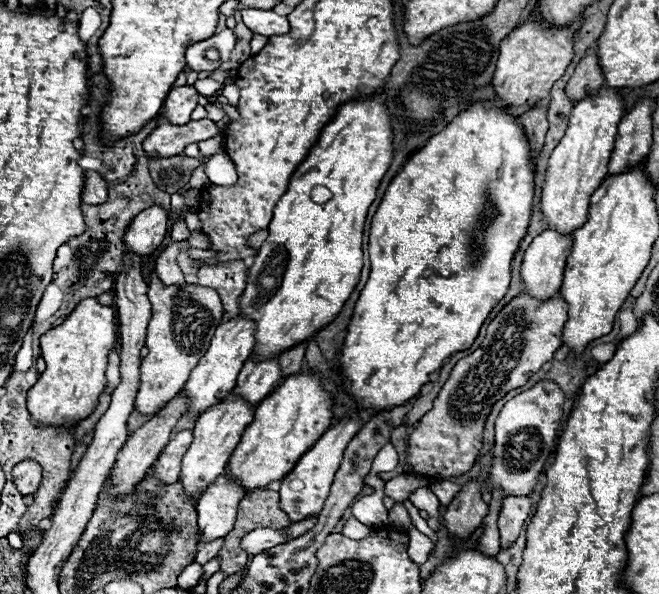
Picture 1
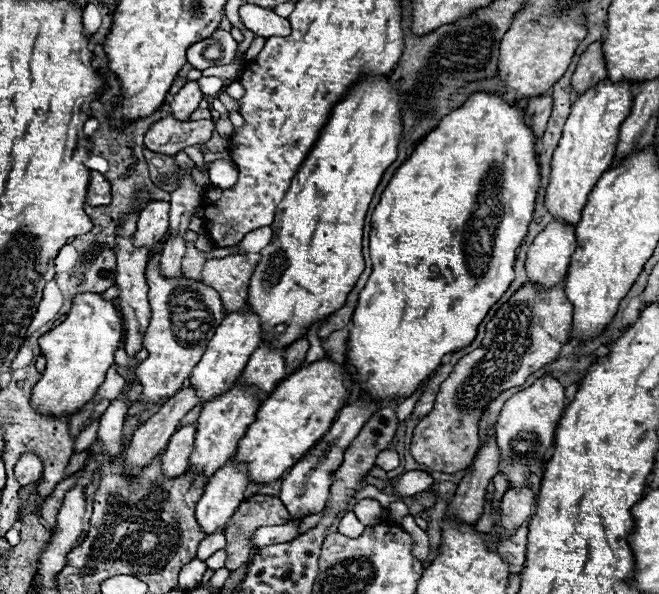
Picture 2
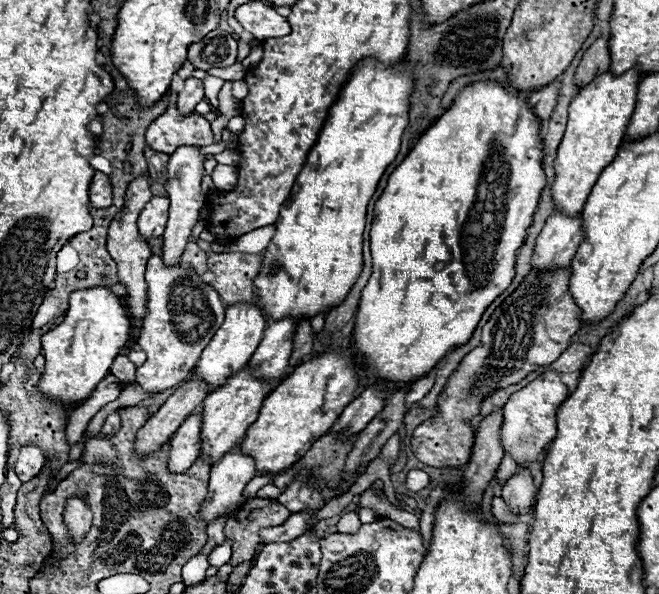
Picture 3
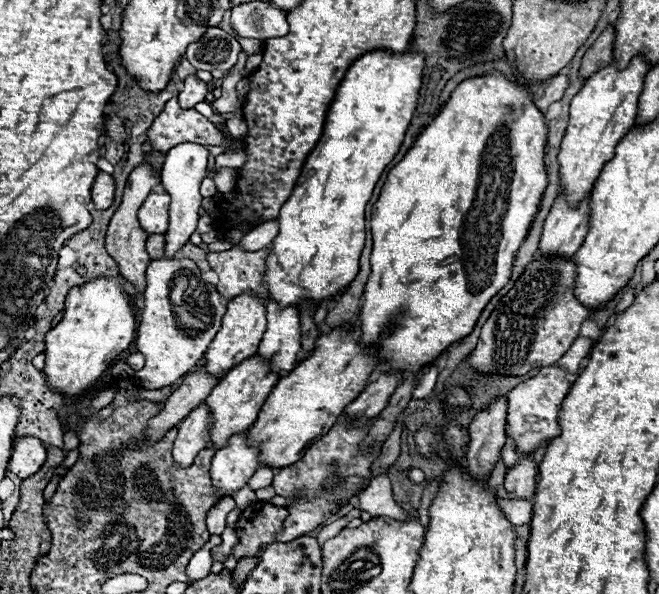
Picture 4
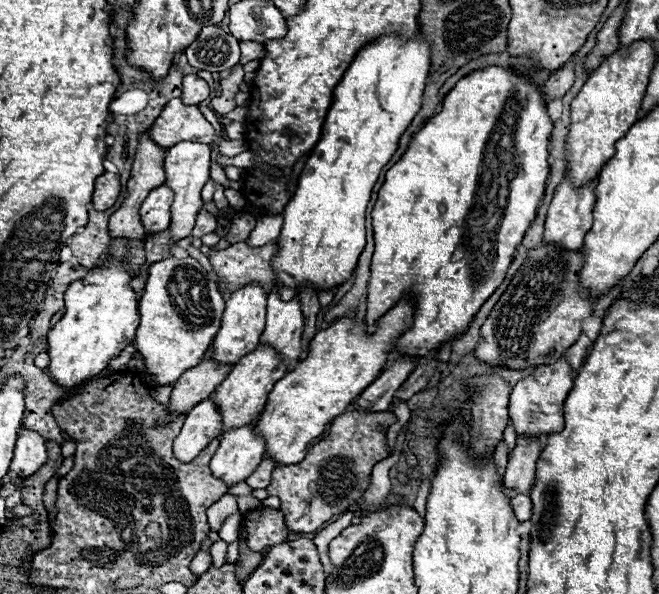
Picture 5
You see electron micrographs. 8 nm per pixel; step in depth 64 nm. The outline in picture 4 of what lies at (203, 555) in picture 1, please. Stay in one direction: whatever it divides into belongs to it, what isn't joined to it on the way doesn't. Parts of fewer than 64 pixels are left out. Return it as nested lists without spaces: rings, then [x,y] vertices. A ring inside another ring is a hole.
[[[224,496],[214,508],[210,508],[208,510],[208,530],[210,530],[210,534],[222,534],[222,530],[224,530],[224,524],[226,524],[226,514],[228,512],[232,512],[236,508],[236,504],[234,504],[234,500],[230,498],[230,496]]]

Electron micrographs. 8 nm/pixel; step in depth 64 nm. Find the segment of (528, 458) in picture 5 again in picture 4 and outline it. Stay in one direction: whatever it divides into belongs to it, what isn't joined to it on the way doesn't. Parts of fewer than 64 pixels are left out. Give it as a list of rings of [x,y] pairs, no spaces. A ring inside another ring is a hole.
[[[520,454],[518,462],[508,468],[504,488],[510,492],[510,498],[532,498],[536,490],[538,466],[532,454]]]

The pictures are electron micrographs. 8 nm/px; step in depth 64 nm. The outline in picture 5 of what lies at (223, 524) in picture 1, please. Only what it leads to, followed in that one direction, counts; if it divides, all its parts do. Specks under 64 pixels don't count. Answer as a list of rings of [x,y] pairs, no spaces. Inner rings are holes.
[[[256,422],[226,430],[220,436],[220,446],[212,456],[210,468],[214,476],[220,476],[228,486],[246,480],[260,460],[264,458],[266,440],[254,432]]]

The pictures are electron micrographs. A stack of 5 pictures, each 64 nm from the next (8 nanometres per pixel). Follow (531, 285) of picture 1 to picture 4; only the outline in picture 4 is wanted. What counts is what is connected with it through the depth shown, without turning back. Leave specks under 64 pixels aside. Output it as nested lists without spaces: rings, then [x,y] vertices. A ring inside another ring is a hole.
[[[564,192],[558,194],[544,222],[544,232],[538,248],[542,256],[576,254],[576,250],[582,246],[588,232],[588,220],[590,220],[588,202],[590,202],[590,194],[584,200],[580,200],[578,206],[568,206]]]

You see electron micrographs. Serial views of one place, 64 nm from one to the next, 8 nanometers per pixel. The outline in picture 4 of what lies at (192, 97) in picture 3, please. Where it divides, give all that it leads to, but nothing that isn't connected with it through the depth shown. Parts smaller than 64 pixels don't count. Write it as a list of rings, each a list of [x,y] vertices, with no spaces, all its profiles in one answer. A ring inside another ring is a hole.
[[[186,76],[184,78],[184,90],[180,92],[178,100],[182,108],[194,108],[198,102],[204,102],[208,94],[208,86],[206,82],[202,82],[198,76]]]

